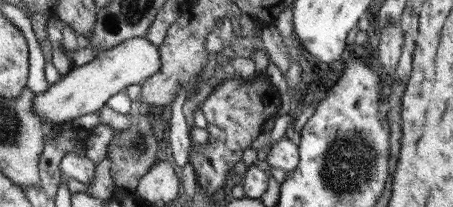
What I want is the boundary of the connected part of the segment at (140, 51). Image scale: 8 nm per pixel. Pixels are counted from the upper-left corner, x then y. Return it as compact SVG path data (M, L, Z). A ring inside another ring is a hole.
M145 37L130 38L117 46L105 49L90 62L73 66L59 81L52 84L47 91L35 95L33 110L42 126L51 124L58 129L69 127L69 124L80 116L97 112L106 105L107 100L133 84L142 84L161 67L159 48Z

